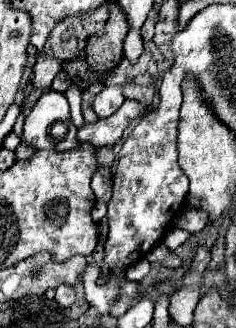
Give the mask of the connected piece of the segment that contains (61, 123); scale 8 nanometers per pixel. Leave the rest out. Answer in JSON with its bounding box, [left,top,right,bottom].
[21,92,79,150]

